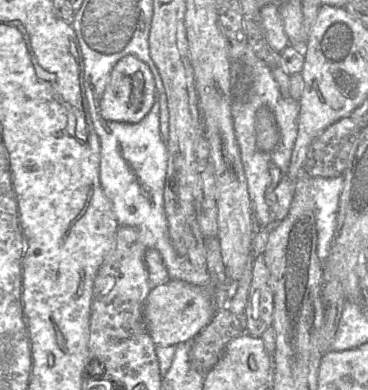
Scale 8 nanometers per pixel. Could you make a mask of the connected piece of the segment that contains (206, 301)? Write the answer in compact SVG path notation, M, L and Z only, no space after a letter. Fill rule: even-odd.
M171 280L152 287L144 304L144 318L156 346L176 346L184 342L190 343L211 322L216 310L213 289Z

